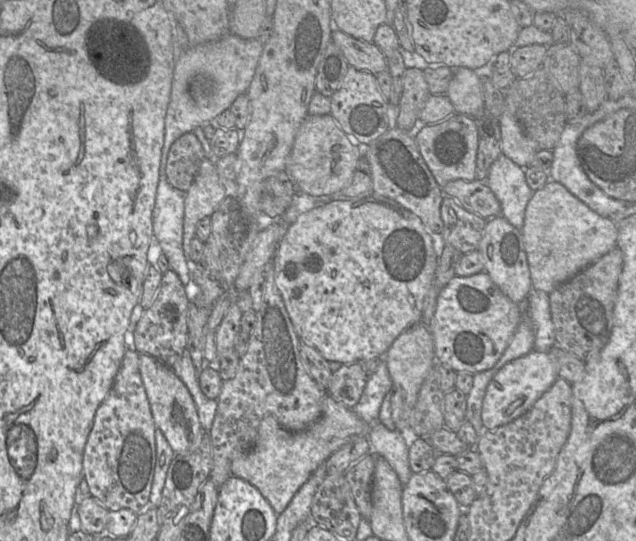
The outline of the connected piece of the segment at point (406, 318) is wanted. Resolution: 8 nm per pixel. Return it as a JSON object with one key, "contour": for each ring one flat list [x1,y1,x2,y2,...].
{"contour":[[372,193,365,197,329,201,301,213,288,227,286,234,279,242,272,259,272,266,275,284,299,339,317,349,328,362,346,364,365,361,374,356,385,356,402,332,421,322,424,300,434,284,438,260,439,240,426,229,421,219,396,201]]}

